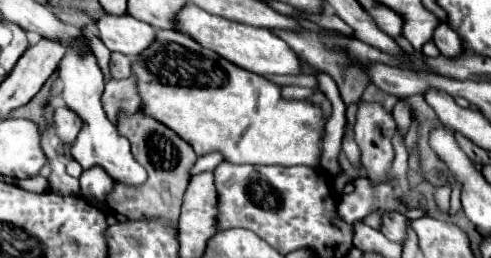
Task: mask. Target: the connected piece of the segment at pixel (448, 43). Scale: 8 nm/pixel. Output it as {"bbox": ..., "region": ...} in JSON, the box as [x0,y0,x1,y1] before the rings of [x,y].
{"bbox":[433,23,463,57],"region":[[[439,23],[435,27],[435,31],[433,31],[433,43],[439,47],[441,55],[445,55],[445,57],[457,57],[463,51],[459,35],[447,23]]]}

